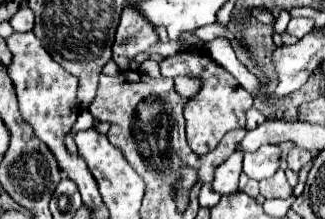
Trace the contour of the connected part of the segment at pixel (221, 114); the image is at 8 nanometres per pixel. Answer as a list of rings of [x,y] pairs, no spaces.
[[[184,52],[184,54],[178,54],[178,56],[164,58],[162,64],[160,64],[160,72],[162,72],[162,76],[186,74],[186,76],[202,76],[204,78],[202,92],[196,94],[194,100],[190,100],[186,110],[184,110],[188,144],[196,154],[212,152],[228,130],[246,126],[246,110],[254,102],[250,92],[244,90],[238,84],[238,80],[230,72],[226,72],[220,64],[212,62],[212,58],[208,54],[204,54],[204,52]]]

